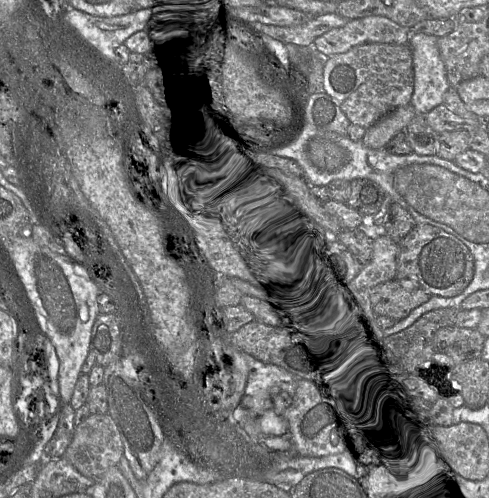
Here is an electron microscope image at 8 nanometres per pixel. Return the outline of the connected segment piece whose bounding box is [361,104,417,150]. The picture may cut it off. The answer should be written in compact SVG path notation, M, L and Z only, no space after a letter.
M410 104L399 107L366 130L361 142L369 149L384 149L417 114Z

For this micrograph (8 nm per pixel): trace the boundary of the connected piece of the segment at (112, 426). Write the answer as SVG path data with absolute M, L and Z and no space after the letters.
M109 413L92 414L76 426L74 438L64 455L82 475L91 479L100 479L111 467L118 466L123 456L121 433Z

